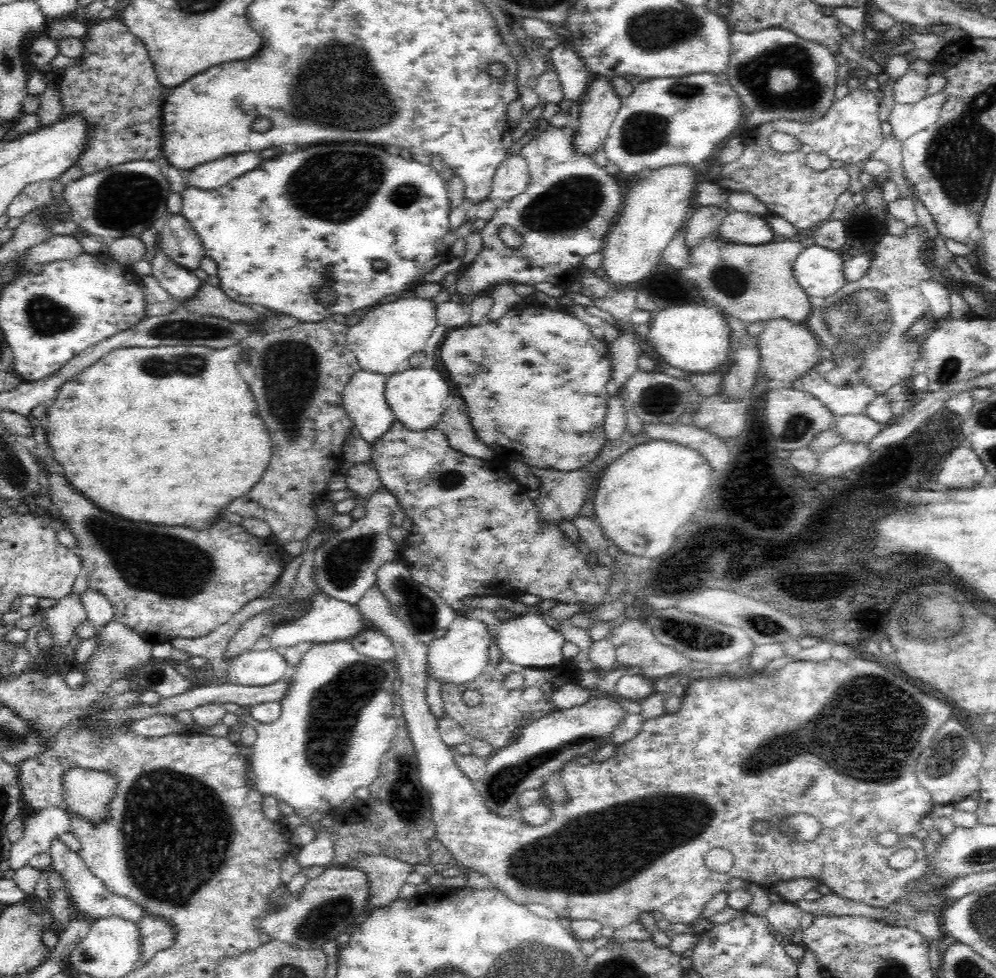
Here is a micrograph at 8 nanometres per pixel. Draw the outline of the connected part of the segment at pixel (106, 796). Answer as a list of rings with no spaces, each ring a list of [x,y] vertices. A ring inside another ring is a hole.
[[[77,767],[63,776],[68,811],[78,813],[92,822],[107,817],[107,810],[118,785],[112,773]]]

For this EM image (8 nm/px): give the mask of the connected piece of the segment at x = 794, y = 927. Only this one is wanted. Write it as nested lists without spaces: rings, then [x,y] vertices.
[[[782,901],[771,903],[765,916],[771,927],[778,930],[779,936],[785,940],[790,937],[798,937],[803,914],[805,912],[797,904]]]

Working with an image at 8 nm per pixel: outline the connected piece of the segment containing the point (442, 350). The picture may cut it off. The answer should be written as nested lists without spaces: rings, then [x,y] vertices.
[[[525,304],[514,305],[502,318],[487,322],[482,325],[467,325],[464,327],[451,328],[446,333],[445,338],[440,342],[437,354],[440,355],[444,370],[448,370],[452,382],[456,384],[460,396],[466,402],[470,424],[474,427],[477,436],[486,443],[496,454],[501,452],[513,456],[516,460],[530,466],[538,468],[552,469],[579,469],[585,467],[606,444],[606,431],[604,430],[604,420],[608,414],[608,402],[612,394],[606,389],[606,382],[612,376],[612,367],[610,362],[609,346],[606,345],[606,339],[600,339],[592,336],[590,326],[584,323],[580,318],[572,316],[566,309],[540,308],[540,310],[530,311]]]

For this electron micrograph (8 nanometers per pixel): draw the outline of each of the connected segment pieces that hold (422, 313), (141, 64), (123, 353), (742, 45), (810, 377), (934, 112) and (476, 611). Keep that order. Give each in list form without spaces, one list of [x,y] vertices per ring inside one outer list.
[[[411,297],[397,301],[382,302],[370,309],[363,318],[346,333],[348,348],[354,351],[364,371],[382,373],[389,377],[403,369],[409,358],[426,348],[432,330],[438,326],[434,299]]]
[[[110,18],[105,21],[87,22],[87,37],[80,38],[85,51],[78,58],[75,65],[68,66],[60,80],[60,99],[62,99],[62,115],[73,115],[80,113],[86,125],[90,123],[90,136],[88,136],[88,146],[84,150],[85,154],[77,160],[74,167],[71,167],[62,177],[60,183],[64,187],[81,180],[86,175],[92,175],[111,167],[116,167],[126,162],[133,162],[136,159],[149,160],[163,156],[162,144],[162,106],[166,93],[164,85],[158,79],[156,67],[148,55],[145,44],[123,23],[121,18]]]
[[[242,340],[236,346],[228,348],[208,348],[206,346],[155,346],[155,347],[124,347],[115,348],[105,354],[98,362],[85,368],[80,374],[60,386],[53,405],[47,409],[44,421],[49,445],[53,448],[54,458],[58,464],[64,466],[64,474],[70,480],[70,485],[88,499],[96,502],[100,509],[112,514],[118,514],[128,520],[136,522],[150,522],[150,524],[166,524],[166,526],[192,526],[194,522],[202,520],[202,524],[213,518],[213,522],[223,516],[224,508],[234,498],[250,492],[254,485],[262,478],[268,468],[273,453],[273,446],[269,430],[264,419],[258,415],[258,403],[252,395],[246,380],[240,376],[238,362],[240,353],[248,340]]]
[[[782,27],[753,33],[731,31],[731,55],[726,73],[742,104],[750,108],[746,127],[752,130],[780,119],[812,122],[822,118],[836,99],[835,90],[840,83],[836,77],[839,65],[835,55],[826,46]]]
[[[821,359],[814,368],[798,379],[797,386],[818,397],[836,417],[864,413],[877,392],[868,383],[838,385],[830,381],[828,374],[836,368],[834,359]]]
[[[943,91],[928,95],[918,102],[896,103],[887,120],[896,140],[902,142],[913,134],[932,126],[939,117],[947,94]]]
[[[469,608],[467,616],[475,619],[482,619],[488,625],[488,631],[491,632],[493,639],[497,640],[499,650],[512,662],[520,666],[536,666],[537,668],[554,668],[560,662],[563,662],[562,648],[566,642],[560,631],[551,628],[546,623],[542,613],[528,613],[518,615],[512,620],[499,620],[495,614],[482,608]]]

